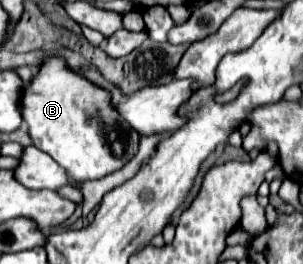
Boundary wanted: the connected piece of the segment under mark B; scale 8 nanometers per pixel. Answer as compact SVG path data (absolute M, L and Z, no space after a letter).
M60 56L46 58L42 66L38 68L38 72L34 74L34 78L22 88L20 114L22 114L22 120L28 124L32 144L40 148L42 152L50 154L66 170L66 174L70 176L70 182L96 180L96 176L106 176L114 170L120 170L138 152L140 134L136 134L136 130L124 124L124 118L118 118L116 108L112 104L112 94L96 86L94 82L86 80L82 74L74 72L66 64L66 60Z

